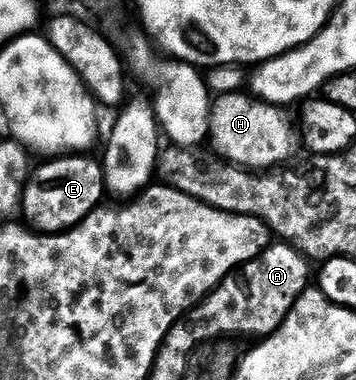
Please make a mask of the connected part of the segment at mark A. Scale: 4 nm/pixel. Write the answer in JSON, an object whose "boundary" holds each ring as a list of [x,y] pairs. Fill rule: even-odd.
{"boundary":[[[286,243],[268,245],[254,261],[249,261],[242,266],[241,274],[243,273],[243,281],[247,286],[238,291],[238,299],[233,295],[229,296],[221,306],[213,310],[204,319],[203,325],[207,328],[208,335],[211,337],[255,337],[254,339],[270,337],[281,327],[281,323],[285,323],[287,313],[294,307],[302,293],[312,284],[313,269],[311,273],[311,268],[313,268],[312,262],[304,257],[295,246]]]}

